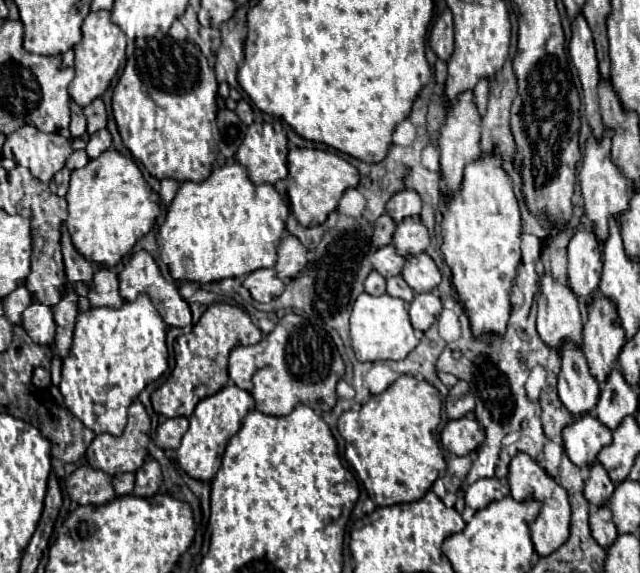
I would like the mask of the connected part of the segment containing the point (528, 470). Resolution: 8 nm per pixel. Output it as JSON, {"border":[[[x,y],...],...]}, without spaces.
{"border":[[[516,453],[514,459],[510,461],[510,473],[508,473],[508,485],[510,493],[516,501],[522,499],[536,499],[540,503],[540,513],[532,521],[530,531],[532,531],[532,541],[534,549],[538,555],[546,557],[548,553],[554,553],[566,539],[568,539],[568,529],[570,529],[570,503],[568,503],[568,491],[554,479],[550,477],[530,455],[526,453]]]}

